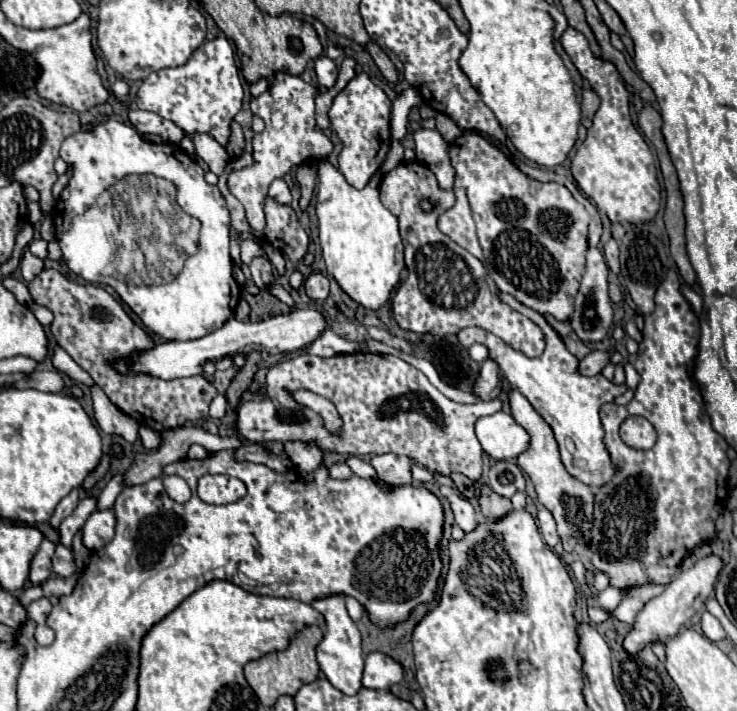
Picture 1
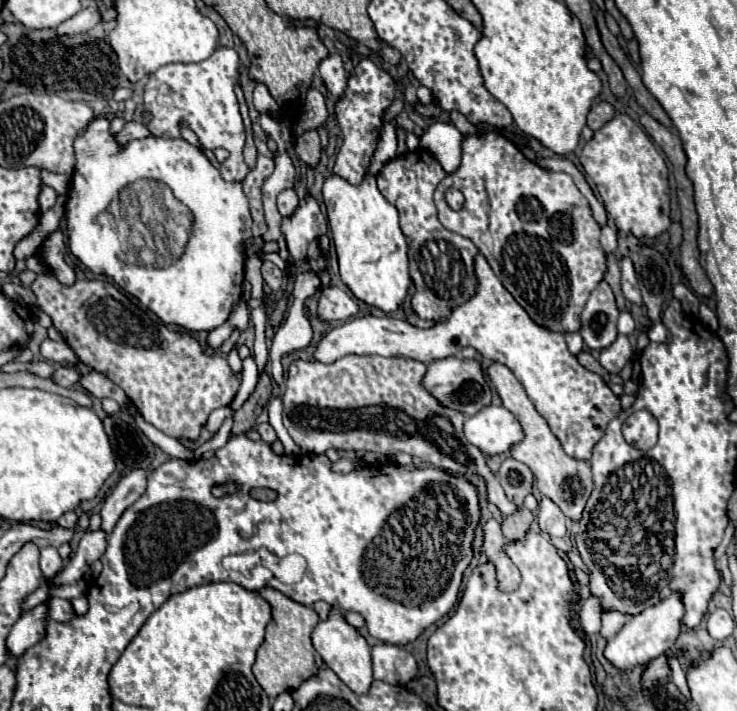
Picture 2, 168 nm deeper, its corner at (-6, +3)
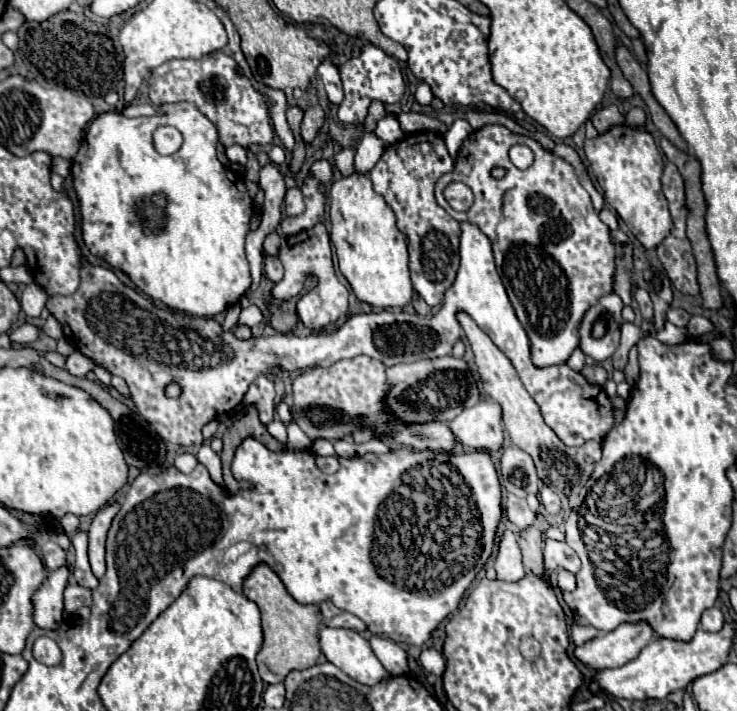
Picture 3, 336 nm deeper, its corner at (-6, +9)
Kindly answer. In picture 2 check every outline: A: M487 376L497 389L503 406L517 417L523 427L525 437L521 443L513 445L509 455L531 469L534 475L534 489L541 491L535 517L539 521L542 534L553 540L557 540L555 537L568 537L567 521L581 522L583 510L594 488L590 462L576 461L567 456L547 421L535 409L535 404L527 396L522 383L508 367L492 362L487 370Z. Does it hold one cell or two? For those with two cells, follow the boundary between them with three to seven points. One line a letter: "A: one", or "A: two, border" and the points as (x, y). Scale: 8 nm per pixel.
A: two, border (541, 496), (547, 496), (567, 520)

